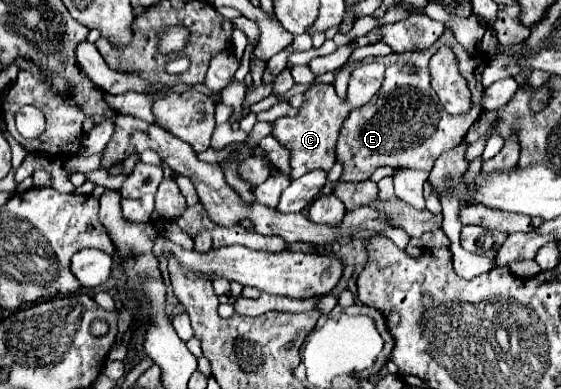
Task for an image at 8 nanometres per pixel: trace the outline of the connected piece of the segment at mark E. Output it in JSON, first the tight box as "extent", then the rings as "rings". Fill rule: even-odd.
{"extent":[336,27,488,182],"rings":[[[445,27],[444,34],[435,42],[432,48],[424,52],[404,52],[404,54],[390,54],[380,58],[386,66],[386,80],[382,84],[382,90],[362,108],[352,110],[338,136],[336,144],[336,158],[344,162],[344,174],[342,182],[360,182],[368,180],[370,174],[378,166],[392,166],[392,168],[416,168],[430,172],[434,166],[434,160],[464,142],[470,126],[482,116],[484,112],[484,86],[480,82],[482,72],[488,64],[486,56],[470,54],[455,40],[449,27]],[[449,45],[452,48],[458,62],[460,72],[468,80],[470,92],[472,92],[472,112],[464,116],[452,116],[444,110],[444,106],[438,102],[436,92],[432,90],[428,82],[428,58],[441,48]],[[404,66],[412,66],[414,72],[404,72]]]}

